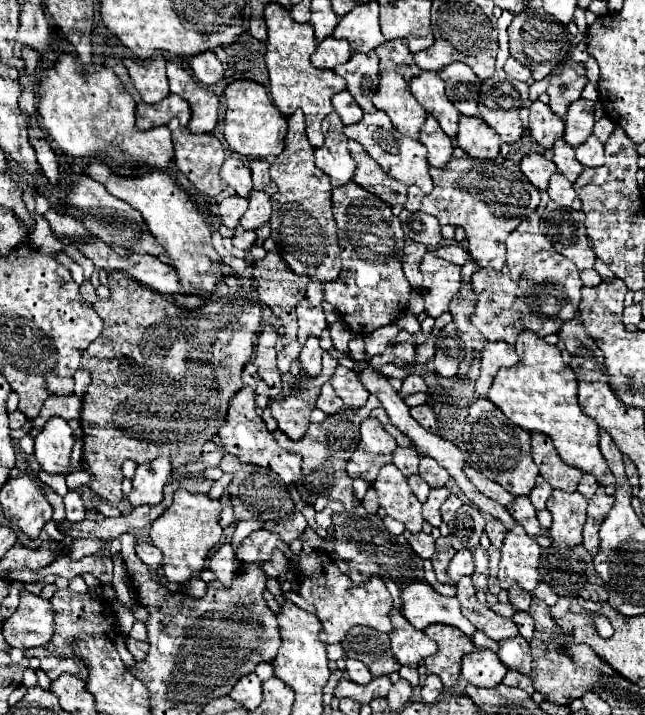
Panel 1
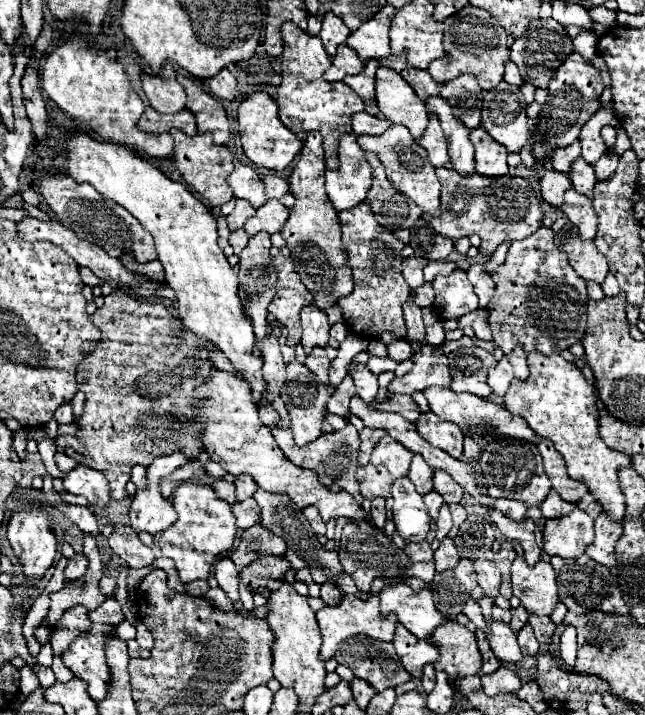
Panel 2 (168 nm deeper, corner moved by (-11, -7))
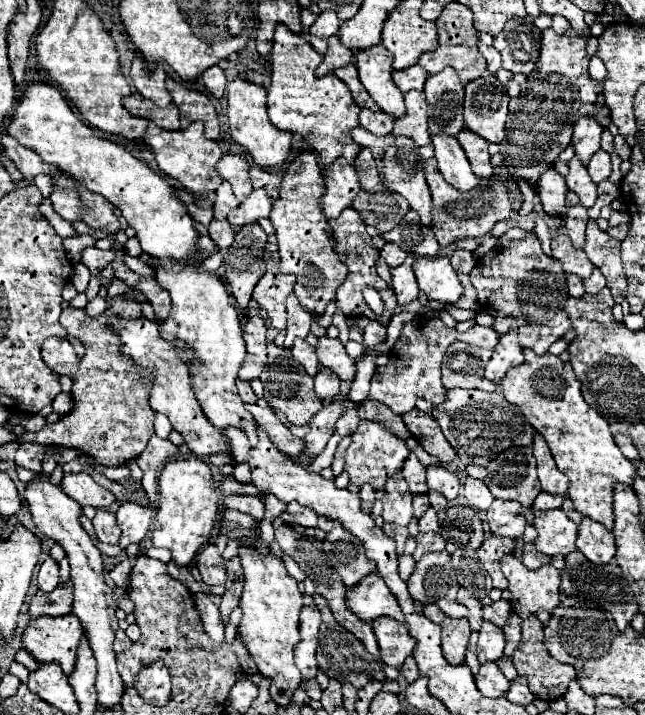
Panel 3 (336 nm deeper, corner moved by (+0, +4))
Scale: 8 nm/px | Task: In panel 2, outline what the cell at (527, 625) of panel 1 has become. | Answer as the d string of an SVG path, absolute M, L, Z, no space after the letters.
M528 623L518 631L518 643L520 643L520 649L524 655L536 655L538 653L538 641L536 641L536 635Z

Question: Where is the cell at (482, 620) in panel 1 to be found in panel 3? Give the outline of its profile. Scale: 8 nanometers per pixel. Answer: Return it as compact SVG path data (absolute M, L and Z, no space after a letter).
M483 622L479 632L479 642L477 642L479 664L497 662L503 656L503 646L505 646L505 636L501 628L497 628L491 622Z

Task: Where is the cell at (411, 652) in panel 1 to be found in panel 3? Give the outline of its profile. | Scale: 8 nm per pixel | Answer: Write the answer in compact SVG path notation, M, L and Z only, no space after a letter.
M381 616L373 620L373 632L377 636L381 660L387 666L399 670L403 666L403 660L413 652L413 638L409 636L405 622L397 622L389 616Z

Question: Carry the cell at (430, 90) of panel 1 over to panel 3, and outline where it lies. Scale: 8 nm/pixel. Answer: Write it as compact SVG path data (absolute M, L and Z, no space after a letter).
M433 136L433 148L439 170L453 188L459 192L469 192L479 184L479 178L473 174L461 144L457 144L457 138Z

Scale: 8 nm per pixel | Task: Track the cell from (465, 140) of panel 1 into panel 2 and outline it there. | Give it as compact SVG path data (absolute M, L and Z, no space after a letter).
M476 127L470 131L470 139L476 147L476 171L480 175L488 175L488 177L500 177L508 173L508 151L496 143L488 131L484 131L482 127Z

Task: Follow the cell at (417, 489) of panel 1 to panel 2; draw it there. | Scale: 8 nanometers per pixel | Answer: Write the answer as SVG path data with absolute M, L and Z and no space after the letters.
M430 491L428 495L424 495L424 503L426 503L426 507L428 507L430 517L436 519L436 517L438 517L438 509L440 509L440 505L442 505L444 501L442 501L442 495L438 495L436 491Z

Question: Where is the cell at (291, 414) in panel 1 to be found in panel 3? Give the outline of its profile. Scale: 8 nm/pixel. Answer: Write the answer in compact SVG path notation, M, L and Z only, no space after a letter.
M269 342L267 358L269 358L267 366L259 376L259 380L263 382L263 388L265 388L263 398L267 400L267 404L271 408L281 410L289 418L291 424L295 424L295 426L307 424L311 420L311 416L323 408L321 398L313 390L313 378L297 364L297 360L293 360L293 356L289 356L287 348L277 348L273 342Z

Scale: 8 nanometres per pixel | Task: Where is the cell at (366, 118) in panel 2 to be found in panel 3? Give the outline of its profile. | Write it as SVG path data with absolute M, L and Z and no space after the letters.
M363 108L359 120L361 126L375 136L387 136L393 130L393 118L385 112L369 112L367 108Z

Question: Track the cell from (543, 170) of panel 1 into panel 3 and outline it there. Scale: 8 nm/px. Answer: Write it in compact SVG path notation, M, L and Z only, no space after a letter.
M549 168L547 172L541 174L537 194L539 194L543 210L547 214L551 214L551 216L565 216L567 214L567 206L565 206L567 192L569 190L567 190L565 178L555 168Z

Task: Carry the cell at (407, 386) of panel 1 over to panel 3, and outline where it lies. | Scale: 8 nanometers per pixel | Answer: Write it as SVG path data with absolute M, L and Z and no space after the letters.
M453 388L449 390L449 402L447 404L441 404L441 408L435 406L433 410L433 416L435 420L439 422L445 438L449 440L449 444L453 446L453 450L457 452L459 458L469 458L471 462L487 468L487 464L501 452L505 452L507 448L513 448L513 446L531 446L533 442L533 434L535 434L535 428L525 420L523 412L509 404L505 400L505 396L501 392L481 392L481 390L463 390L463 388Z

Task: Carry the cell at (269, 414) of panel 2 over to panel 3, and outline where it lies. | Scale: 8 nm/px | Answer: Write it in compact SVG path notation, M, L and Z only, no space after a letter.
M237 380L237 388L239 388L239 396L241 396L241 400L243 400L245 404L253 404L253 402L257 400L257 396L253 394L253 390L251 390L249 382L243 382L243 380Z

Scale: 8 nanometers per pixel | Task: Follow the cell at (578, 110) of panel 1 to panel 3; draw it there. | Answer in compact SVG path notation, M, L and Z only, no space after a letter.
M579 118L573 128L573 148L581 164L587 164L591 156L601 148L601 126L593 118Z

